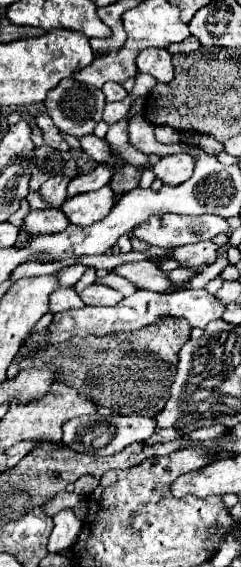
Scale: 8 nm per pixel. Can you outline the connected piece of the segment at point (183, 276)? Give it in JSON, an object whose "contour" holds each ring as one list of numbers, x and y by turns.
{"contour":[[176,268,176,270,168,270,168,272,164,272,166,276,168,276,168,280,170,282,176,282,178,286,184,286,190,278,192,278,192,272,196,272,196,270,188,270,188,268]]}

